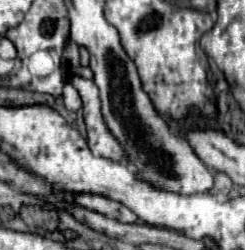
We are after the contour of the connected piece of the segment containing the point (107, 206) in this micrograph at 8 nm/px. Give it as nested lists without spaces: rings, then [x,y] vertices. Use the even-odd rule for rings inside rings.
[[[79,193],[75,195],[75,203],[85,207],[85,209],[91,209],[91,211],[97,211],[97,213],[103,213],[111,219],[119,219],[121,223],[137,223],[139,217],[127,209],[123,203],[117,203],[113,199],[107,199],[103,195],[93,195],[93,193]]]

